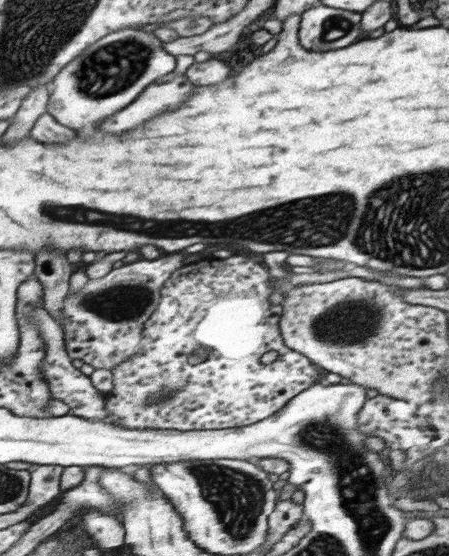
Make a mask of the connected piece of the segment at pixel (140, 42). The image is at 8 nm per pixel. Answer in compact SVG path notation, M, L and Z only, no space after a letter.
M143 25L111 32L87 47L57 78L48 111L65 126L79 130L79 134L93 134L95 122L111 116L133 104L153 82L171 74L175 58L163 47L154 31L143 32Z

